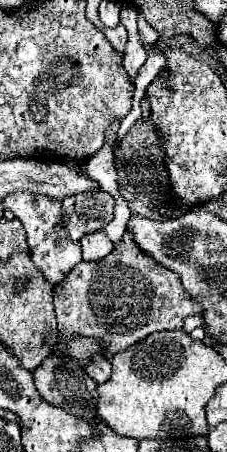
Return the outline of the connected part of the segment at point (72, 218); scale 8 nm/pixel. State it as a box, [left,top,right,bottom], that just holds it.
[63,189,115,241]

